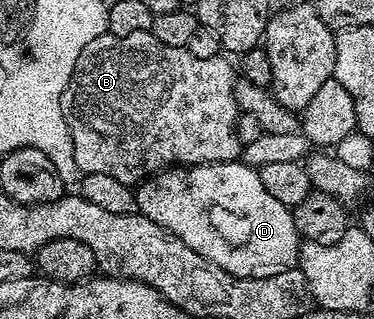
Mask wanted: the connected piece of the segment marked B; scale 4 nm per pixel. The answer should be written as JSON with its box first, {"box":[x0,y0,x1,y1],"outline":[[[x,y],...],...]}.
{"box":[60,33,242,185],"outline":[[[107,33],[98,35],[90,41],[90,45],[86,45],[86,49],[82,49],[82,53],[74,65],[74,73],[70,77],[64,96],[60,99],[60,104],[68,132],[72,138],[74,161],[78,161],[78,172],[85,175],[106,173],[117,181],[136,185],[149,178],[153,173],[159,172],[161,169],[171,168],[173,165],[233,162],[241,154],[242,146],[235,136],[236,118],[238,116],[238,83],[236,85],[236,75],[232,72],[231,65],[224,60],[224,57],[199,59],[183,47],[167,47],[150,33],[145,34],[143,39],[144,47],[139,43],[141,40],[136,37],[125,41]]]}

